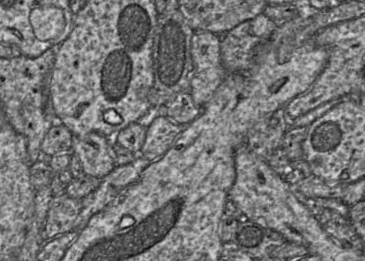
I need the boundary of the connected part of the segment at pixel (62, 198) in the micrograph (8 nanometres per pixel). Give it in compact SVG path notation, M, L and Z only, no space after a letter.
M66 193L54 196L46 217L44 241L74 230L81 207L81 200L71 198Z

